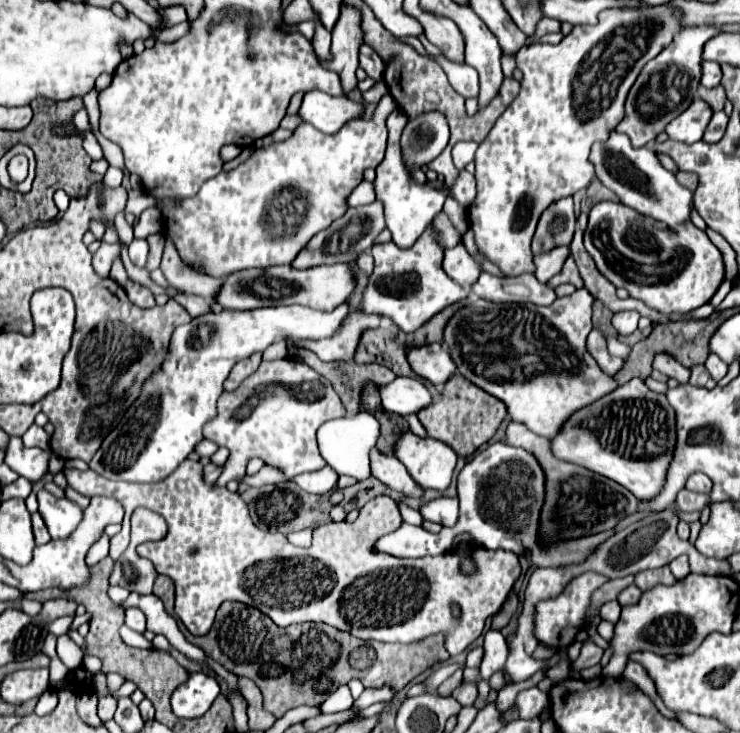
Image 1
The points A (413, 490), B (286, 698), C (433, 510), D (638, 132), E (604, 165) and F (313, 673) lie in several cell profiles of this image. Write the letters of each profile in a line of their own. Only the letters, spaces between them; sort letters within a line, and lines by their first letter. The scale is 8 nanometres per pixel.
A
B F
C
D
E

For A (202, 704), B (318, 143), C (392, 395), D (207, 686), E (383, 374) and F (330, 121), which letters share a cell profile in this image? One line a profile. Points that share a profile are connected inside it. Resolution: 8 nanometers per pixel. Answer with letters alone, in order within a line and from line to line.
A D
B
C
E
F

